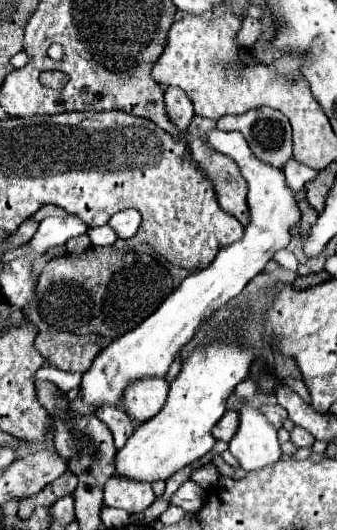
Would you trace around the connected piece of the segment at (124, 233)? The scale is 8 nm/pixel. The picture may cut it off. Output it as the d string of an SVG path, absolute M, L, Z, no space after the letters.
M127 208L127 210L121 210L121 212L113 214L107 224L115 230L115 234L119 238L133 238L139 224L141 224L141 214L137 210Z

